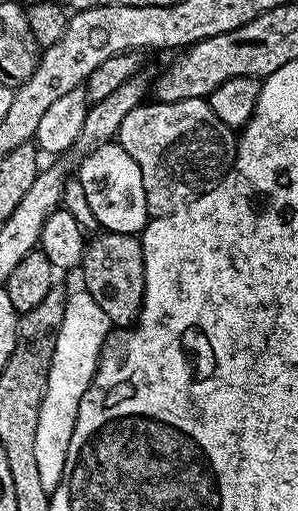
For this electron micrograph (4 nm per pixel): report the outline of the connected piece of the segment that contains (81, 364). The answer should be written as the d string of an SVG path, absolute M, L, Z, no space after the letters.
M85 291L71 292L64 307L64 323L60 323L60 331L56 339L56 351L52 355L52 367L48 371L48 383L44 397L40 403L40 417L36 419L36 441L32 446L34 452L34 473L38 476L38 485L46 495L53 493L64 475L64 463L68 455L68 443L72 443L72 431L76 427L76 415L80 407L80 399L84 399L84 391L92 383L98 370L98 358L102 356L102 348L106 346L107 337L111 336L112 326L104 311L100 311L100 303L92 299Z

